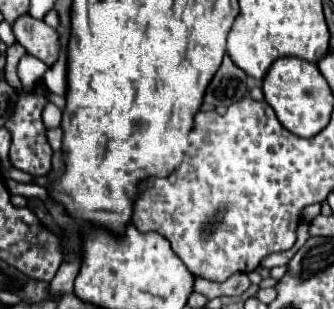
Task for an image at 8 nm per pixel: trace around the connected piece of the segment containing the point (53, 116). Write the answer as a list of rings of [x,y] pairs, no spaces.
[[[50,103],[50,105],[46,105],[44,111],[42,111],[42,119],[44,119],[44,123],[46,123],[48,129],[52,129],[52,127],[60,127],[62,111],[60,111],[54,103]]]

